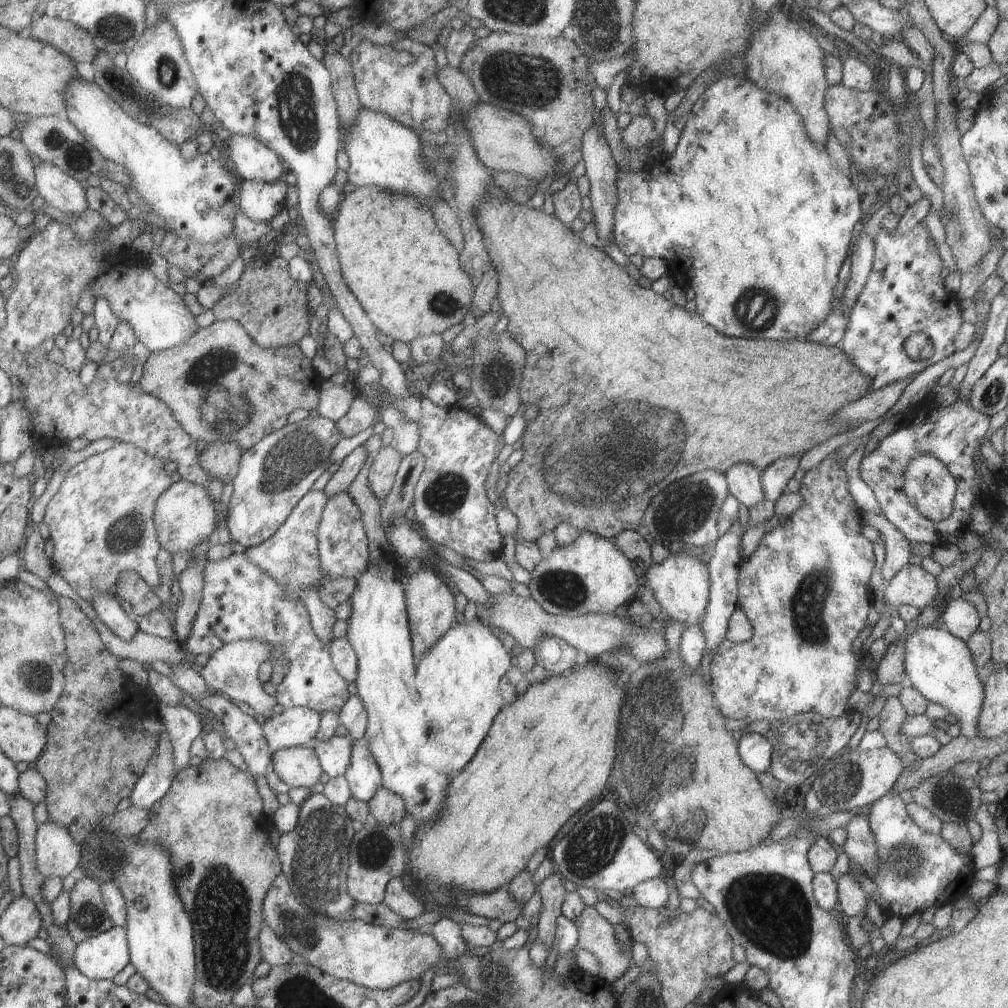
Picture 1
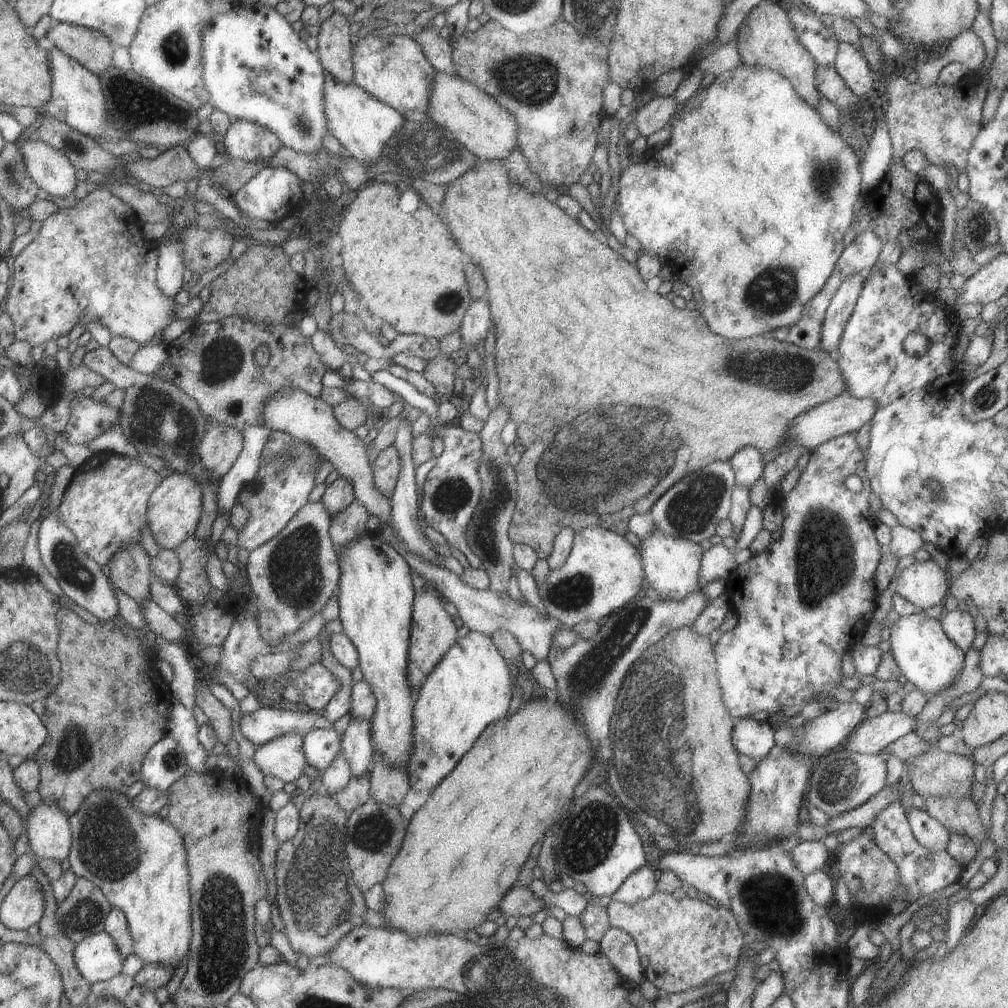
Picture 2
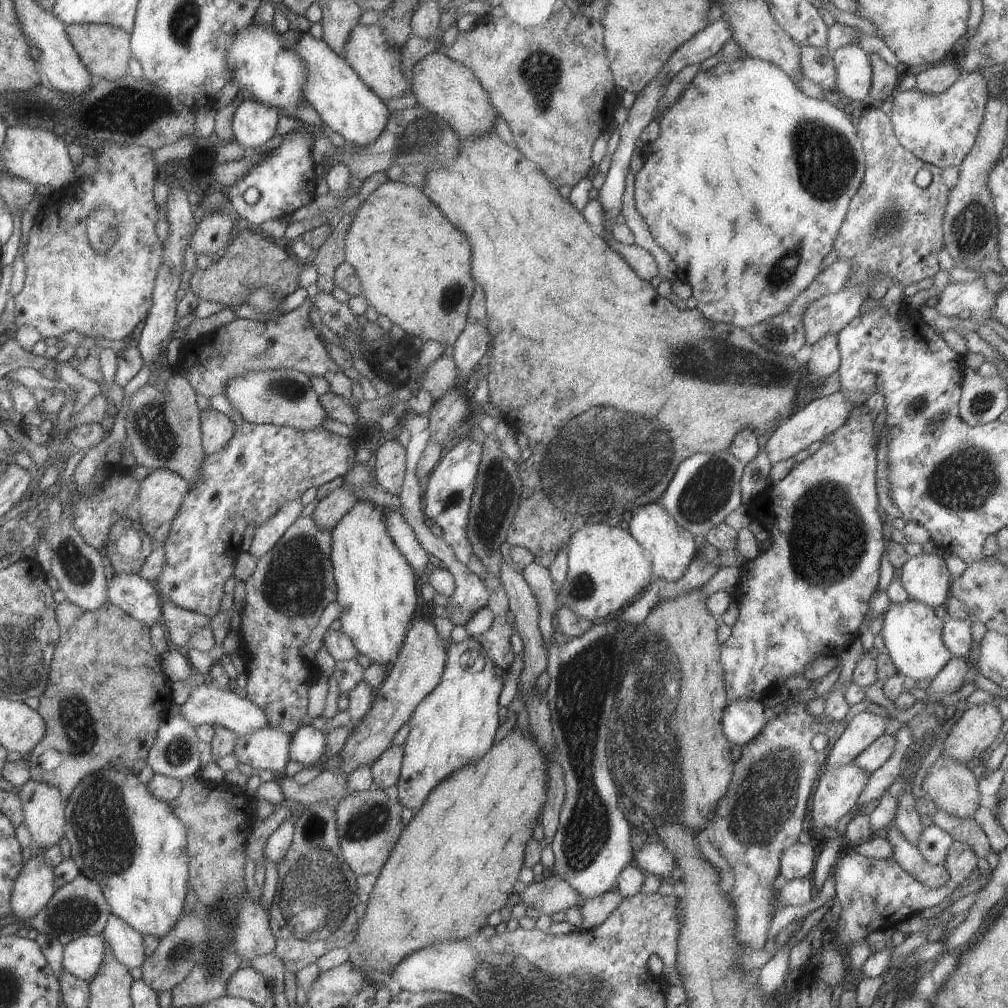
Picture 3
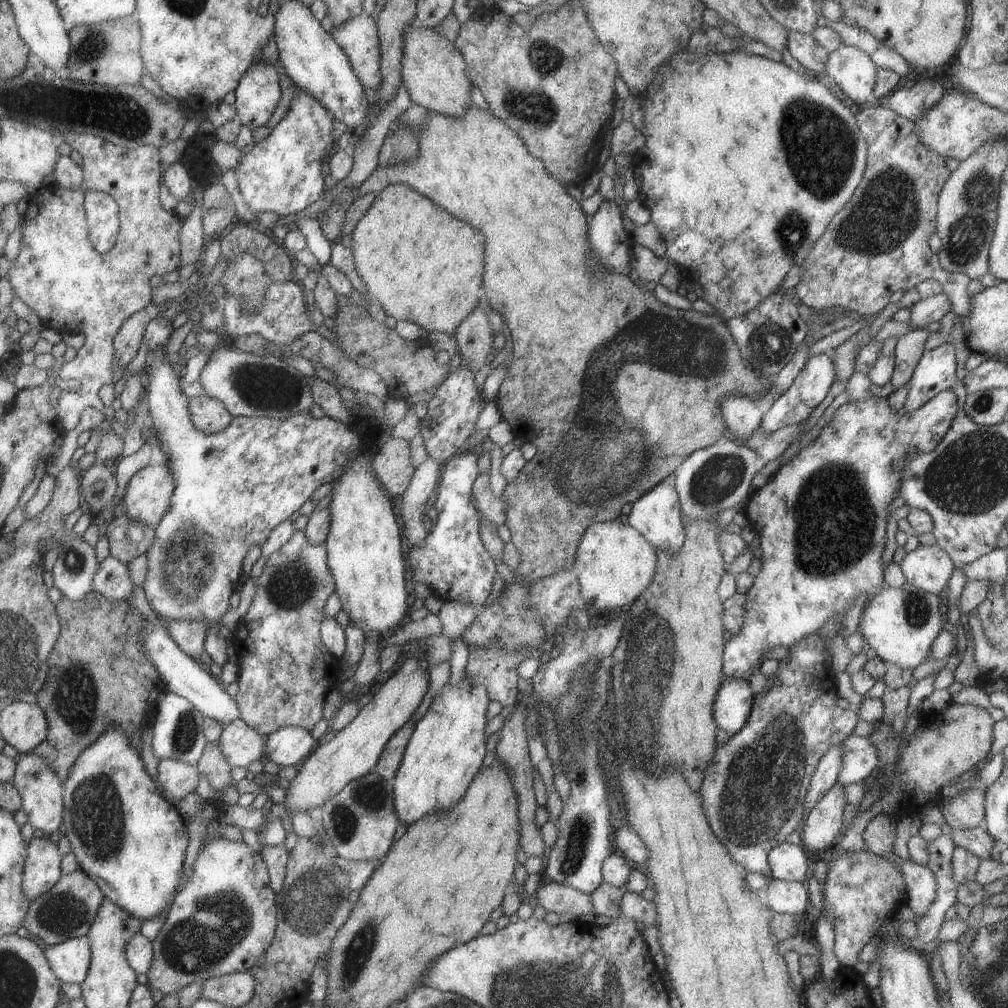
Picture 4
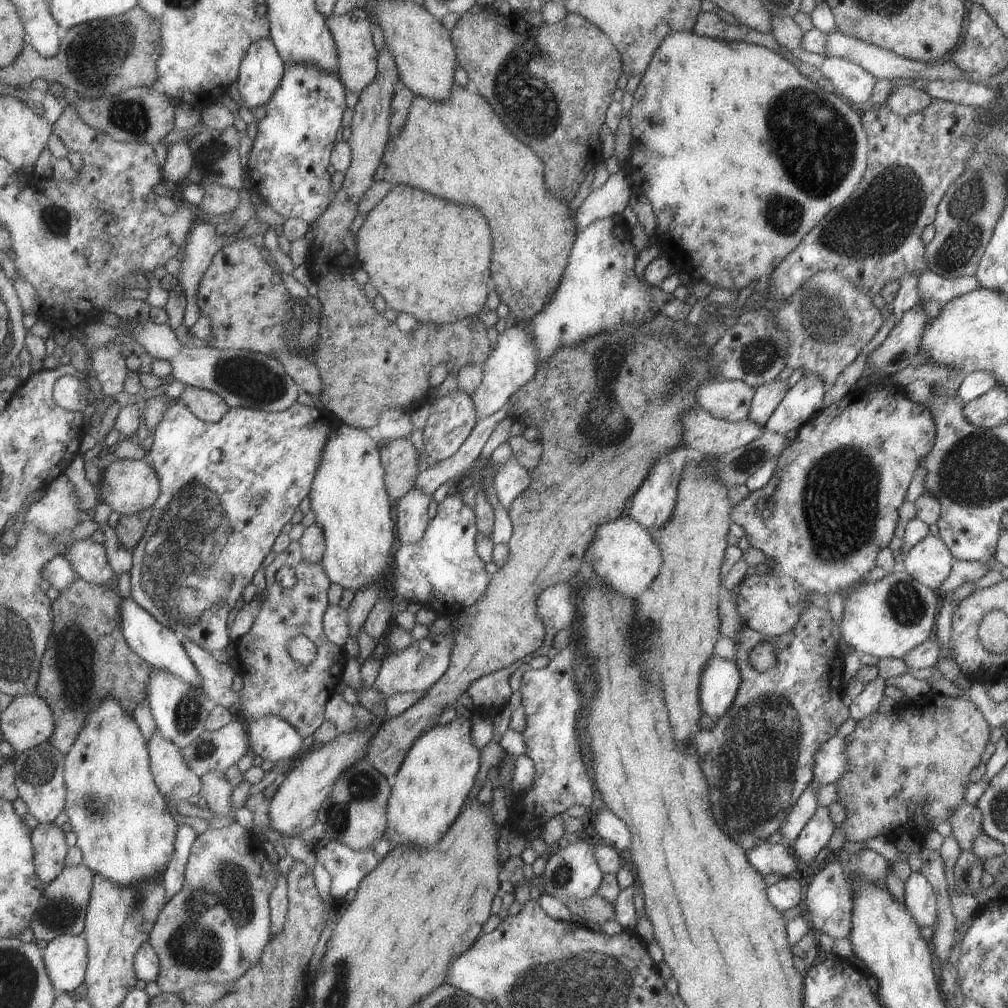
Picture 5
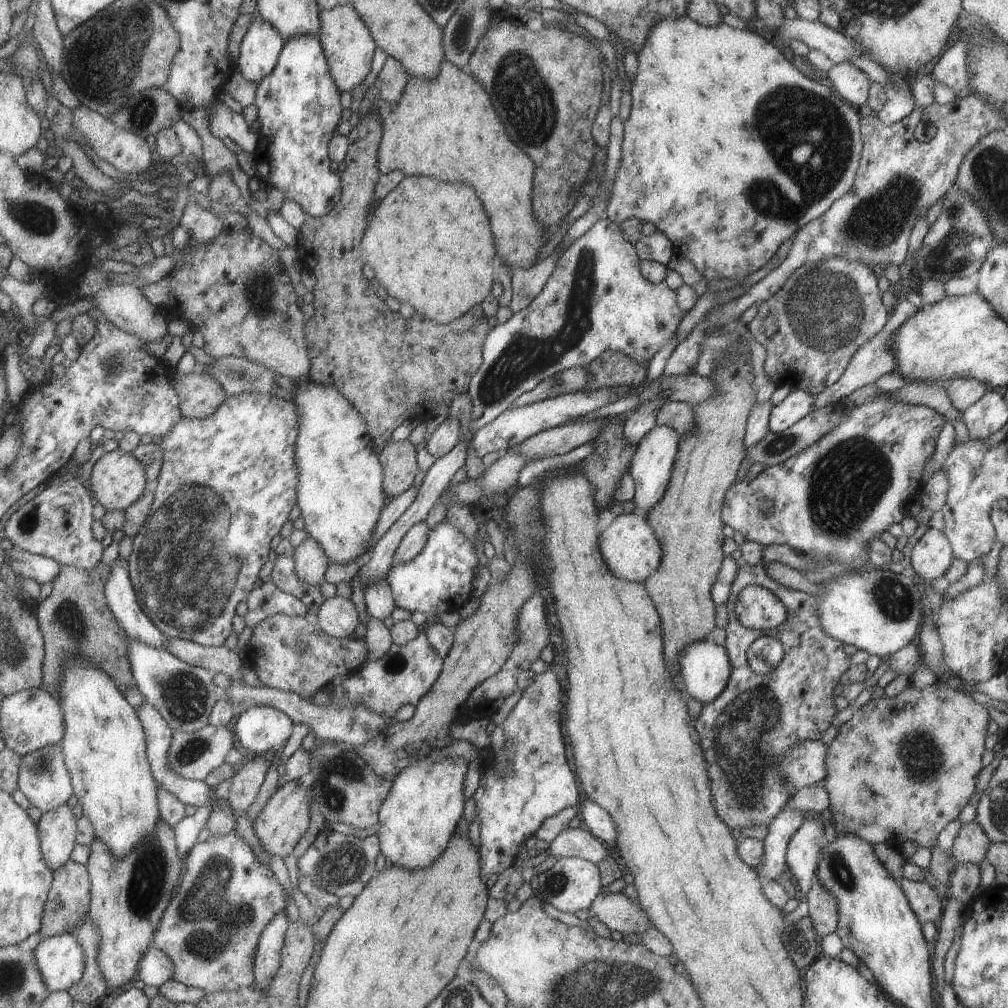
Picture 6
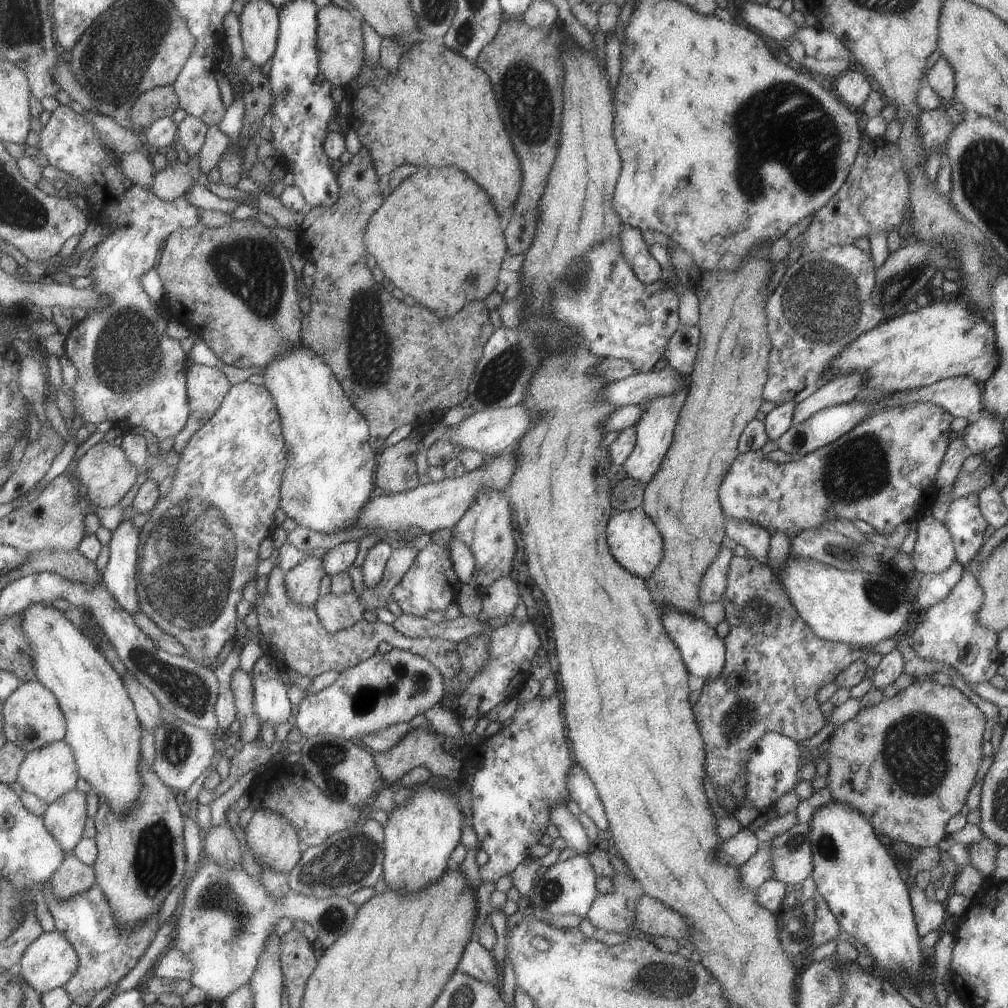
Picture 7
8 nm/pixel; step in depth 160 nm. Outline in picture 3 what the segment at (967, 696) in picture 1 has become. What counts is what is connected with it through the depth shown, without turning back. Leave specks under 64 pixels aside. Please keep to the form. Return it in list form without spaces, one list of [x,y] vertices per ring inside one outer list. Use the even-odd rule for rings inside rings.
[[[909,598],[904,603],[890,602],[882,614],[878,633],[897,673],[909,676],[915,681],[923,680],[935,676],[951,658],[941,638],[944,620],[937,618],[931,607]]]

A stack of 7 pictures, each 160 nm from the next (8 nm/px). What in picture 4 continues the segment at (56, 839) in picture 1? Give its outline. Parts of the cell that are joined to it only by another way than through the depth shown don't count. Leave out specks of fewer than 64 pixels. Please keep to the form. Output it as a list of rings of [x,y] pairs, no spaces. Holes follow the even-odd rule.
[[[33,752],[23,753],[17,758],[15,770],[10,780],[19,793],[22,808],[27,815],[27,822],[35,833],[55,837],[57,827],[62,822],[62,784],[63,781],[55,774],[48,762]]]

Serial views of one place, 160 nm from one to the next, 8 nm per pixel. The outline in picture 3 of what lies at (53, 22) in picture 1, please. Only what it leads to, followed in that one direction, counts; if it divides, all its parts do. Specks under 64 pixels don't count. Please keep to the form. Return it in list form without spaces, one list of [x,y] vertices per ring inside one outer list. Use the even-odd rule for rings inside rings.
[[[71,23],[66,26],[66,33],[77,56],[92,77],[115,80],[129,75],[128,60],[131,56],[130,35],[122,28],[99,23]]]

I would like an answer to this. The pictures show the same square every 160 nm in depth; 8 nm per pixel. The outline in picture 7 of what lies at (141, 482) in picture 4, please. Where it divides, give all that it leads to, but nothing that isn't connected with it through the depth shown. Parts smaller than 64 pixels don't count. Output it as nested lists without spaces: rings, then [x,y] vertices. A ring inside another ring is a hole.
[[[101,441],[88,448],[80,456],[74,470],[77,486],[87,494],[88,499],[97,507],[110,507],[119,502],[128,488],[131,488],[131,485],[135,482],[135,477],[139,473],[137,468],[127,462],[121,447]]]

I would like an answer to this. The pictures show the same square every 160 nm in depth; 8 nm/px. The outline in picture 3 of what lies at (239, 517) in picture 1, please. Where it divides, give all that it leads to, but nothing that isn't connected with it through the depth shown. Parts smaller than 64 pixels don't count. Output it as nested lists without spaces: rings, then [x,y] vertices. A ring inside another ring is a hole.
[[[287,501],[274,515],[269,517],[262,525],[255,527],[252,543],[248,553],[255,558],[263,556],[276,542],[281,535],[301,516],[303,507],[297,501]]]

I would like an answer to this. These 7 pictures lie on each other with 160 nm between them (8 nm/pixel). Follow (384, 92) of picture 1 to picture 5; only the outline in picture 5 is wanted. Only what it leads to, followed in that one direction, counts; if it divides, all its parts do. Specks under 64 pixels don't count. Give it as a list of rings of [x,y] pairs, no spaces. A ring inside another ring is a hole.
[[[356,7],[345,15],[331,16],[325,20],[325,25],[333,38],[337,52],[337,77],[344,90],[361,92],[376,76],[377,53],[373,46],[371,24],[364,9]]]

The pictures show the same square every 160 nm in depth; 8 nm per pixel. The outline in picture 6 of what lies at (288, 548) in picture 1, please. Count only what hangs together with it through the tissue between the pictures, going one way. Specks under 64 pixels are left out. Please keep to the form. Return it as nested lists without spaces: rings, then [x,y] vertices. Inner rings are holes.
[[[292,554],[275,558],[270,582],[279,591],[301,600],[305,604],[306,614],[293,617],[273,614],[261,620],[252,628],[251,637],[241,651],[242,659],[250,665],[263,686],[293,692],[309,702],[317,691],[330,686],[333,676],[343,676],[362,666],[367,656],[364,638],[347,637],[339,640],[321,631],[317,619],[317,610],[324,602],[320,594],[320,584],[307,584],[299,580],[295,575]],[[297,644],[301,644],[303,648],[297,648]]]

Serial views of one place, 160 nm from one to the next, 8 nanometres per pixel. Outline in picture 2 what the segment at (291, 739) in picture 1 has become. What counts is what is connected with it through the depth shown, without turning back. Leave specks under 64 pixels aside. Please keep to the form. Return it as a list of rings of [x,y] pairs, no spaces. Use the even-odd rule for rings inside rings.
[[[263,706],[239,718],[239,731],[256,747],[289,732],[297,732],[303,738],[309,730],[315,728],[333,729],[333,724],[327,722],[323,715],[317,716],[314,711],[306,708],[295,712]]]

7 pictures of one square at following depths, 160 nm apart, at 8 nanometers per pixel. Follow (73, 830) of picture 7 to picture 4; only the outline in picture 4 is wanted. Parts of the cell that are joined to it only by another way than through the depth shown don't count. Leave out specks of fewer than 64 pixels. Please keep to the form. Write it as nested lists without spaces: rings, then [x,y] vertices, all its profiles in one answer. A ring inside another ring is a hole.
[[[35,833],[27,843],[22,872],[21,888],[24,897],[30,902],[46,893],[58,880],[61,874],[59,852],[55,837]]]

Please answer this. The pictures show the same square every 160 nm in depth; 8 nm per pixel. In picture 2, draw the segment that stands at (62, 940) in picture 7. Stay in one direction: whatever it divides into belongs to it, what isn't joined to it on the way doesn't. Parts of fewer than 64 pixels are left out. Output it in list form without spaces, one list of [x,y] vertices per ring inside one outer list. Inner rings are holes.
[[[107,932],[93,934],[75,944],[74,964],[81,977],[90,984],[110,980],[123,968],[119,948],[107,936]]]

